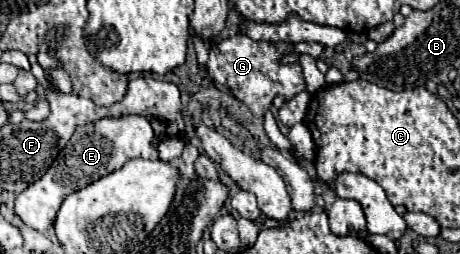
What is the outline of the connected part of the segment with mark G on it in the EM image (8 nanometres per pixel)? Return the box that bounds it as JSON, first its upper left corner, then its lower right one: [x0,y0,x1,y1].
[206,35,304,117]

